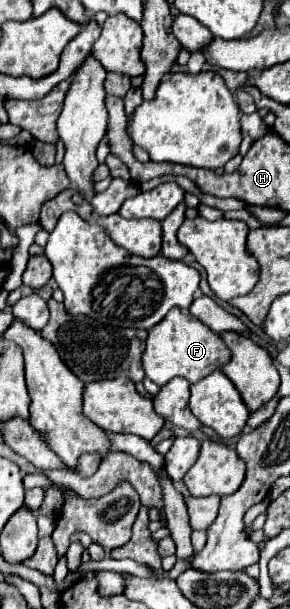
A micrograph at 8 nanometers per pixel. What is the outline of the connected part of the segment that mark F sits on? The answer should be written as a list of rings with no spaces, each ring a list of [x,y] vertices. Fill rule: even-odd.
[[[171,309],[171,313],[167,313],[167,317],[155,325],[155,329],[149,329],[143,351],[143,369],[145,375],[157,385],[165,385],[173,377],[185,377],[189,383],[197,383],[227,363],[229,357],[231,353],[217,333],[213,333],[193,315],[183,313],[181,309]]]

